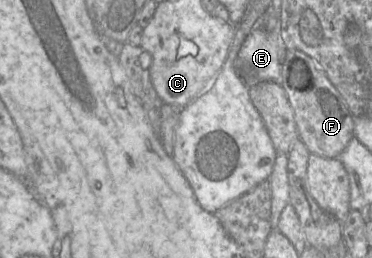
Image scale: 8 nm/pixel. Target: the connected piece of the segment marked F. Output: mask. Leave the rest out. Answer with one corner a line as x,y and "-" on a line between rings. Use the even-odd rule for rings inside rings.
286,50
281,85
293,109
299,138
309,152
324,158
337,158
354,137
354,116
325,71
304,52

